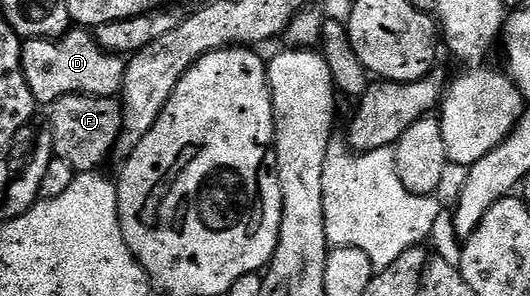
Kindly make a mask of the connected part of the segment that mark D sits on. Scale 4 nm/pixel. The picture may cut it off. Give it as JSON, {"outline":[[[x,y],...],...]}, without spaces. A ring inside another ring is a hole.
{"outline":[[[69,29],[59,39],[24,39],[22,71],[37,104],[51,105],[67,95],[97,95],[111,99],[124,89],[125,60],[103,51],[88,29]]]}

